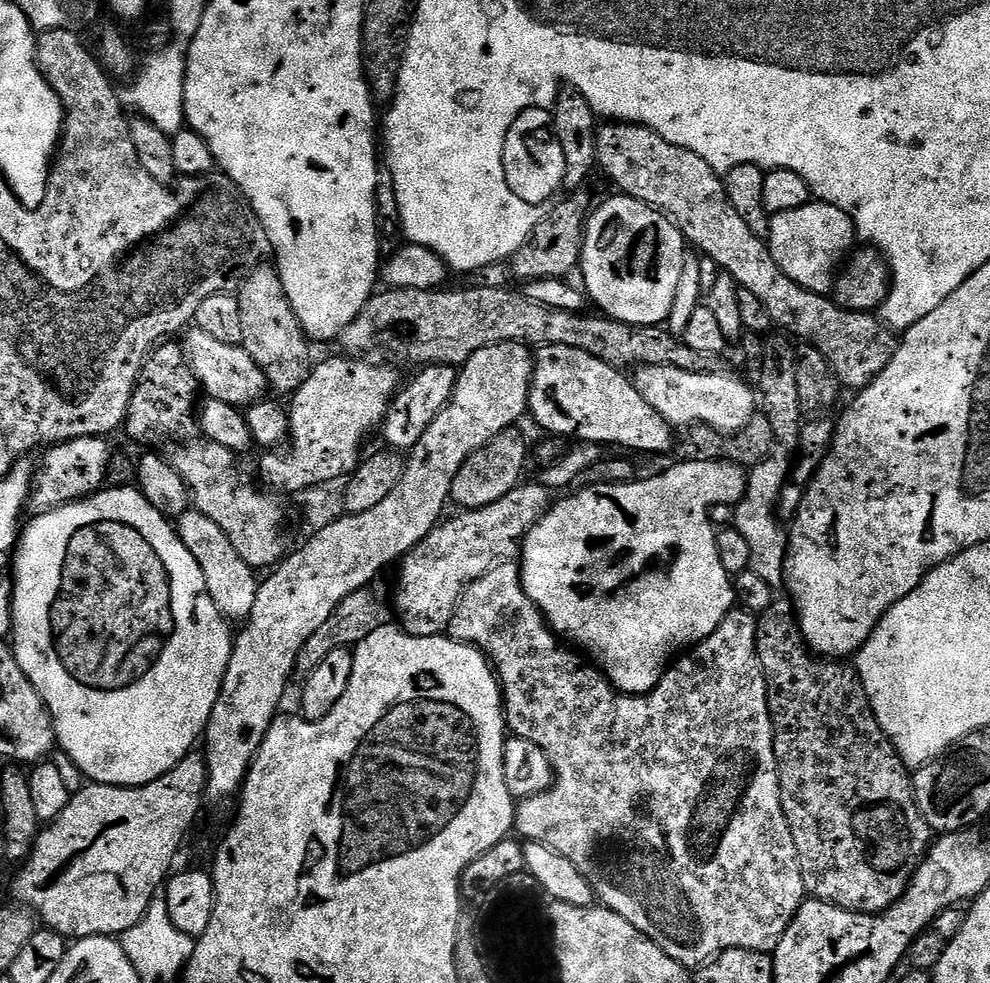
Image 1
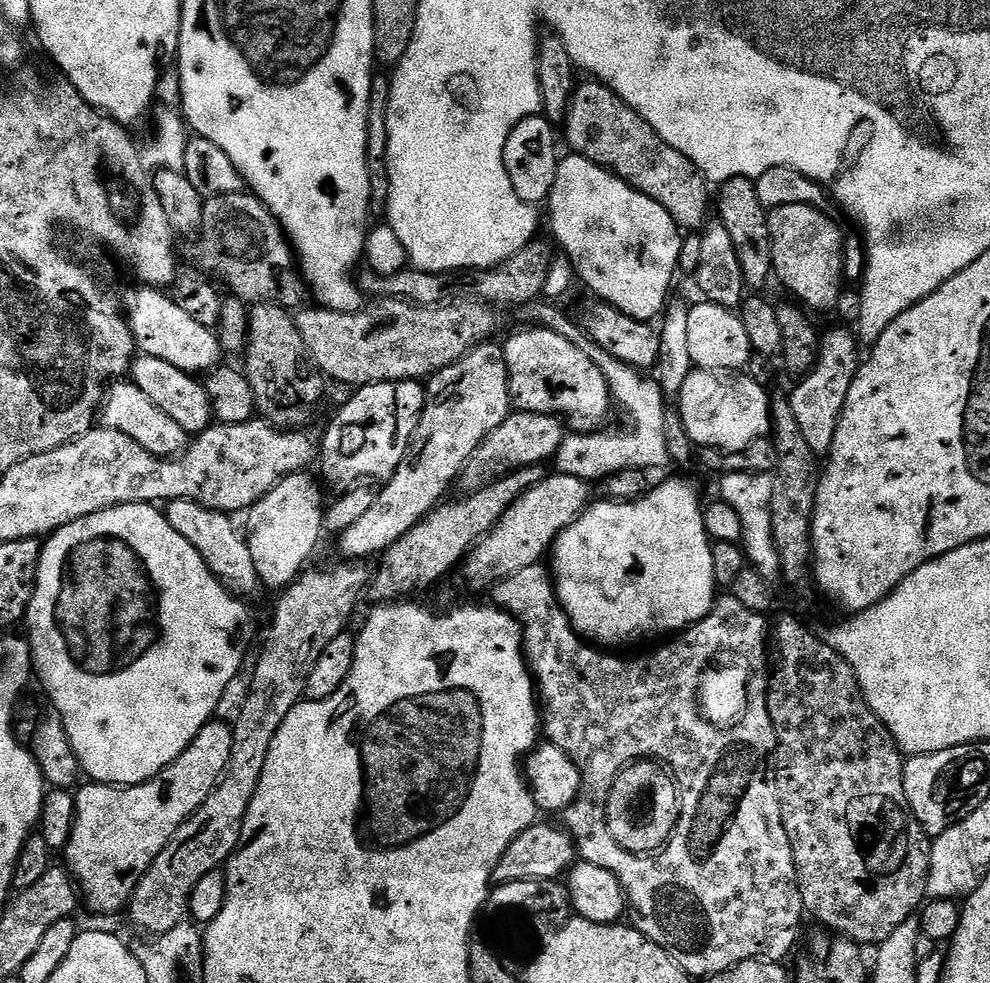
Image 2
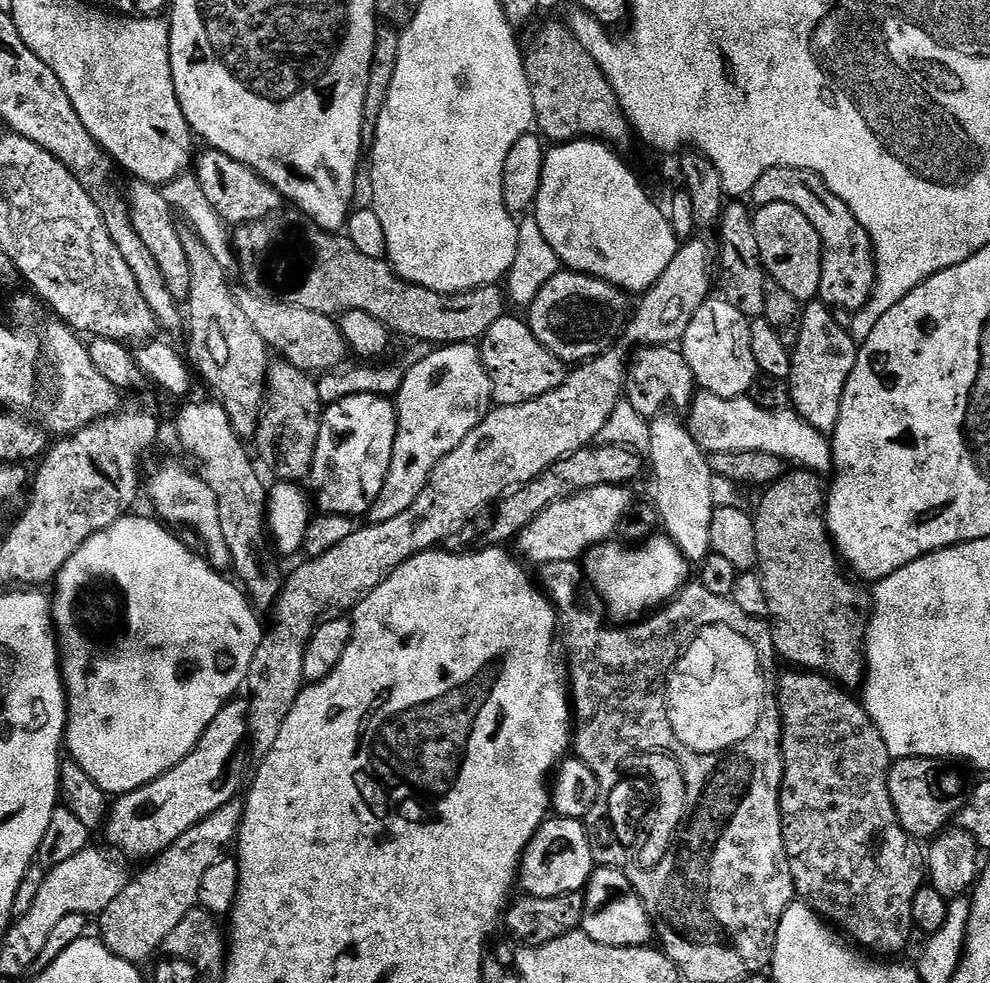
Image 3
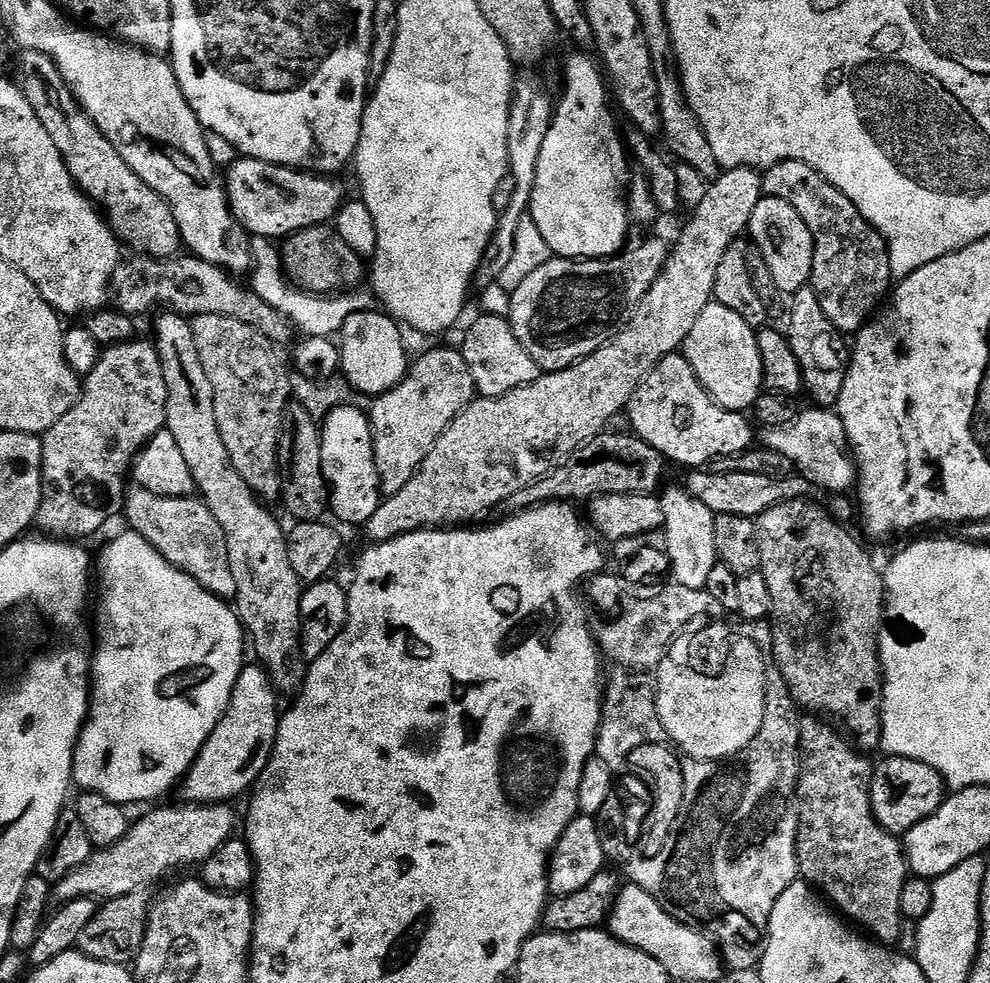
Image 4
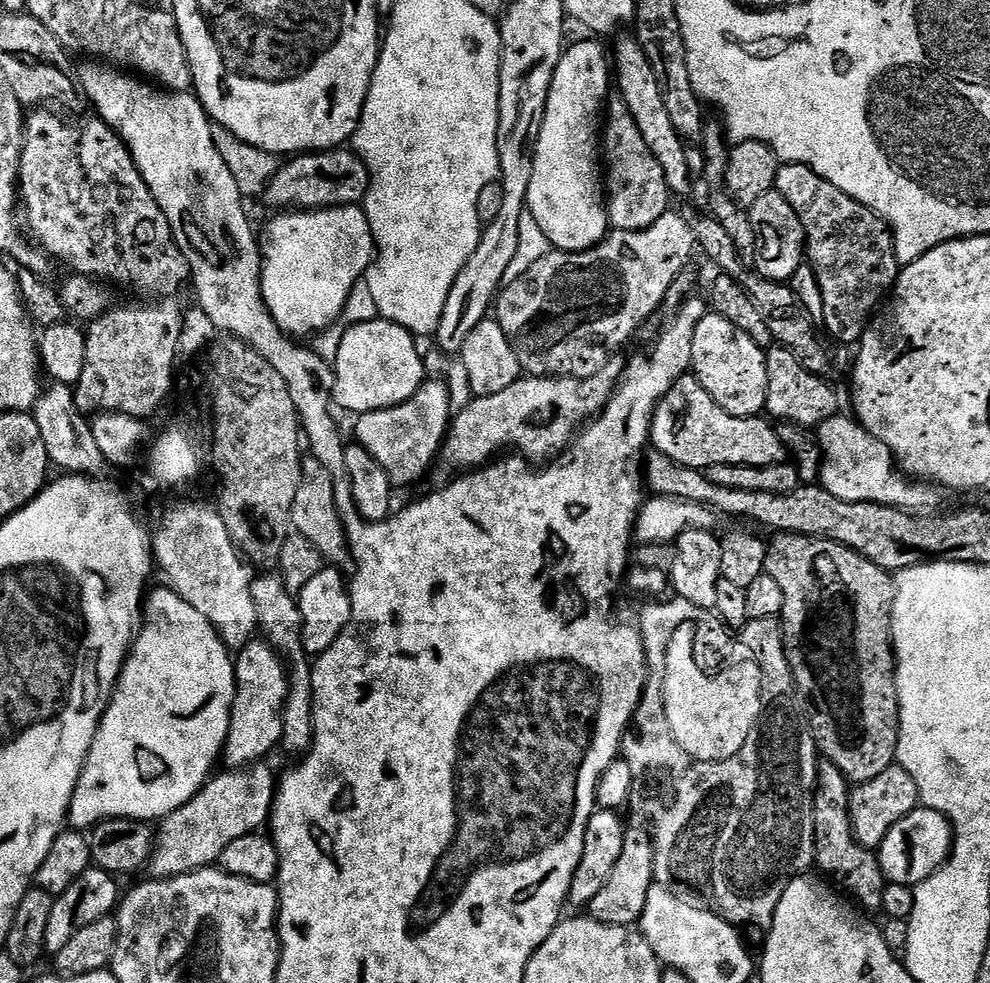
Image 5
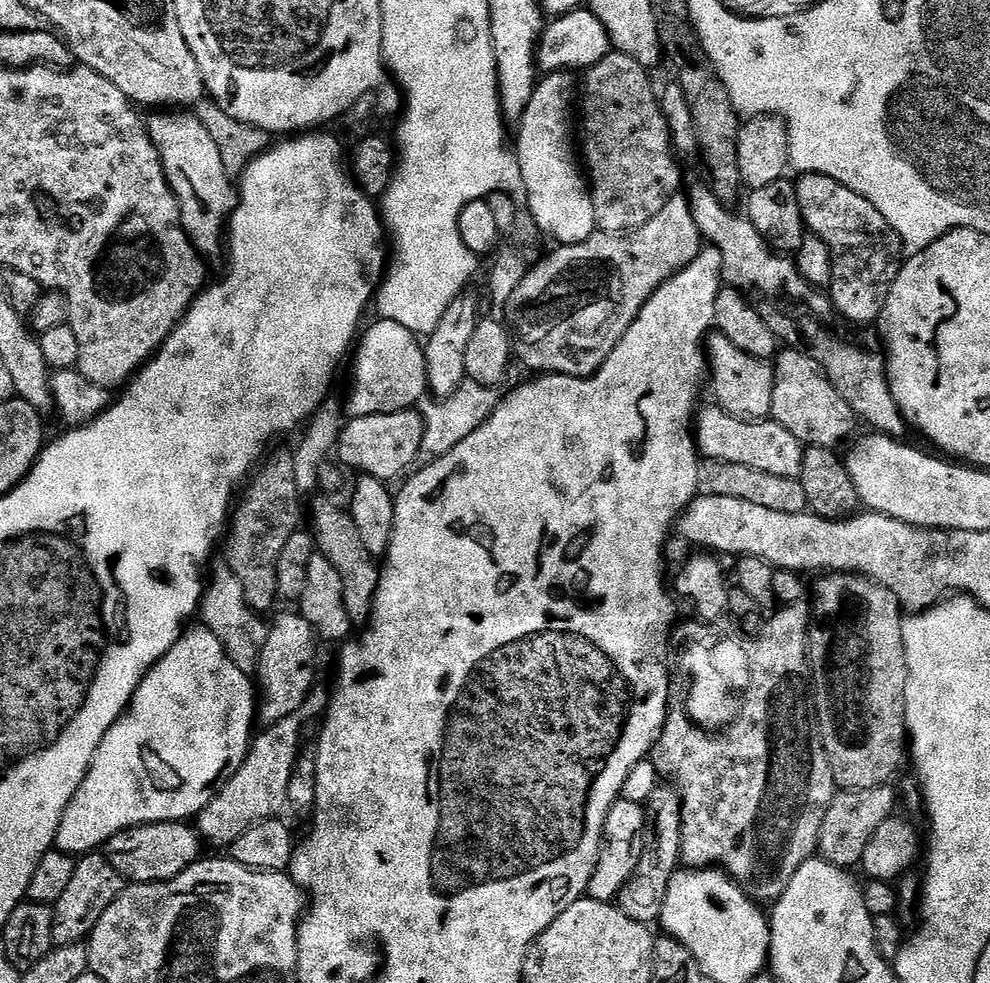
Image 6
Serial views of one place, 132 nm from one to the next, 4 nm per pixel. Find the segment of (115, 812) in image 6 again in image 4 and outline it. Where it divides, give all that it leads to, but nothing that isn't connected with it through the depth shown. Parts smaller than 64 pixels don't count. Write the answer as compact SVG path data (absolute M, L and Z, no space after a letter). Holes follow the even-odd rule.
M124 530L121 536L114 537L105 546L100 560L98 556L98 588L99 584L100 620L104 625L100 629L97 627L94 632L88 718L80 732L80 741L76 744L76 753L72 759L72 778L77 789L97 792L110 798L110 802L115 804L144 804L147 800L156 800L159 796L166 795L175 784L177 787L183 781L189 766L202 750L206 738L210 738L214 726L218 726L218 722L224 717L230 702L230 694L238 682L238 674L246 667L246 633L239 616L236 615L235 607L227 599L210 594L205 588L198 586L188 574L166 562L166 558L162 558L162 554L154 550L154 546L150 546L137 532L131 530Z

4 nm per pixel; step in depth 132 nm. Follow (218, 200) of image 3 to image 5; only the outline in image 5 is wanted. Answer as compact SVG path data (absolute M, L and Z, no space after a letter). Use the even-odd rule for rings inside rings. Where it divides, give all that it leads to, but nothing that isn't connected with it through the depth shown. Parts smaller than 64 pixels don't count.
M341 146L331 148L329 152L305 152L285 159L269 181L262 200L276 208L272 210L347 208L363 205L369 186L370 174L366 162L362 162L355 151Z

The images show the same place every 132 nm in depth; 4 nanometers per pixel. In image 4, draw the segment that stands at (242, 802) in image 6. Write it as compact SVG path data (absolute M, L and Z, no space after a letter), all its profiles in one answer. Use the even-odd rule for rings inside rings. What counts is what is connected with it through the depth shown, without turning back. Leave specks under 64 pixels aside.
M225 802L223 804L209 804L207 806L183 806L184 808L156 808L153 812L148 812L140 821L133 823L129 827L128 833L122 838L122 842L118 842L110 848L101 848L93 851L90 858L86 858L86 862L82 862L82 866L78 866L78 870L74 870L66 876L66 878L60 880L54 885L54 896L61 905L70 902L71 900L78 900L80 898L92 898L97 902L103 902L106 900L113 900L114 898L122 898L126 894L134 894L135 892L143 892L151 889L151 884L159 882L163 876L168 876L171 872L176 872L179 868L188 868L191 864L195 866L203 865L205 860L210 858L210 854L214 854L214 850L218 850L218 846L222 846L227 840L233 839L237 835L236 832L236 812L232 809L231 803Z

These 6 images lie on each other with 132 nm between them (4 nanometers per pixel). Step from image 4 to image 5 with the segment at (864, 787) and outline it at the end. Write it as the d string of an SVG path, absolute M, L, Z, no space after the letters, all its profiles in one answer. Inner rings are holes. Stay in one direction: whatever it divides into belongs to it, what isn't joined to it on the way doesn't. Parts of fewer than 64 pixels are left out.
M827 762L821 763L816 769L814 826L816 827L815 867L817 869L820 867L825 872L823 875L829 881L839 885L857 905L865 904L865 906L860 905L865 909L879 909L883 902L886 885L882 866L880 865L877 853L873 849L859 844L856 841L856 835L852 832L850 781L844 777L842 770L838 770L838 766Z

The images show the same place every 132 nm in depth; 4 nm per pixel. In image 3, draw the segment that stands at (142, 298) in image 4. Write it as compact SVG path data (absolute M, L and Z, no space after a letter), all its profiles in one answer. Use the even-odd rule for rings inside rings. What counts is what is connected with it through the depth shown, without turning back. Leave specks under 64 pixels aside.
M243 286L237 287L234 295L238 310L246 314L246 322L250 322L254 330L258 330L258 338L262 338L262 342L267 344L277 357L298 366L298 370L309 374L323 374L340 368L348 360L346 358L350 356L349 346L340 332L339 323L333 317L318 314L314 310L302 310L302 306L278 302Z

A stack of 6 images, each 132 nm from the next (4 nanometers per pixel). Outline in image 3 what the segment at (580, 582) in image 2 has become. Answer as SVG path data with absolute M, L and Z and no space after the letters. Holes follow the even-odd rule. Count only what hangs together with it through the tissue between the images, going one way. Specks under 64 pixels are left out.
M653 534L635 546L624 542L595 544L582 560L582 572L604 595L608 612L616 622L635 621L671 601L689 579L688 568L689 561L685 560L680 547L664 534Z

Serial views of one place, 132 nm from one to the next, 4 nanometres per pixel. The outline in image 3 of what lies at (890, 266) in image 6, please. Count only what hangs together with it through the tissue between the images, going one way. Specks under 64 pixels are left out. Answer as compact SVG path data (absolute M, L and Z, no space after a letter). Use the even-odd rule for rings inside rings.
M790 166L771 168L754 182L750 200L756 208L785 204L794 206L794 210L802 210L818 234L821 249L825 253L832 252L832 256L824 254L820 257L819 303L841 313L855 314L872 300L872 292L876 289L876 253L872 251L870 238L858 218L854 218L850 206L846 206L846 202L842 202L842 198L838 198L838 194L834 194L818 174Z

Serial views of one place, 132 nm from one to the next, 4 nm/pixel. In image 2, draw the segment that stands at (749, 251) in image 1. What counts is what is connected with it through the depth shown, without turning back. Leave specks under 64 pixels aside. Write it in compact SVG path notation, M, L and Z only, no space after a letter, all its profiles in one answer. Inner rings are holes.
M589 79L587 83L581 83L572 94L568 114L562 121L563 143L565 140L575 155L607 168L619 180L625 180L646 194L646 198L658 202L681 229L703 229L709 223L708 208L710 212L710 185L704 175L692 165L690 158L662 142L659 134L634 109L626 106L618 94L598 80Z

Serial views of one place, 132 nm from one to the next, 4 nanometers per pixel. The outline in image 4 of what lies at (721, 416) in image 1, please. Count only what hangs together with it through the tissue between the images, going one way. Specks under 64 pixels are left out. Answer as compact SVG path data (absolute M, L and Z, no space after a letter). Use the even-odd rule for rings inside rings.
M819 406L797 411L794 419L783 428L764 428L763 447L774 450L790 458L793 469L805 476L817 489L825 488L828 494L844 494L848 487L858 480L856 461L852 459L852 449L848 447L846 430L835 411Z

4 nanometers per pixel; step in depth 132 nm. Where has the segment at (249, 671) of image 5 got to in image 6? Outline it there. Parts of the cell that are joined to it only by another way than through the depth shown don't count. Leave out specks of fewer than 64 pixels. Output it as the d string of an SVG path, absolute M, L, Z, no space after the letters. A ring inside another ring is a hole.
M299 611L284 612L276 621L271 621L254 673L258 681L258 720L262 722L261 725L278 722L290 714L300 712L307 705L308 696L317 683L316 644L316 631Z

